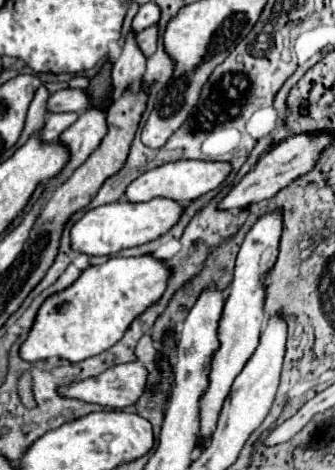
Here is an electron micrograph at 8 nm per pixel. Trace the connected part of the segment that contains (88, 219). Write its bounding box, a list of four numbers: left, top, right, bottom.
[70,199,184,255]

